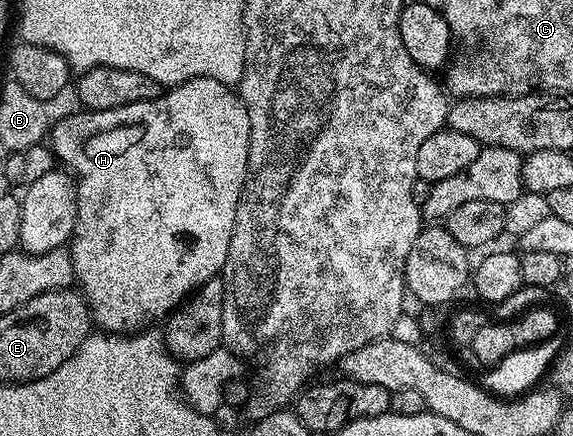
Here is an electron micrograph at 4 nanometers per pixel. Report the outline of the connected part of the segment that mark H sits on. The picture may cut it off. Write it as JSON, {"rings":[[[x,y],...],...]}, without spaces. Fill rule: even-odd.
{"rings":[[[197,77],[182,85],[167,88],[159,92],[157,97],[147,101],[128,103],[124,107],[78,112],[82,113],[70,113],[59,121],[57,118],[48,133],[48,141],[53,148],[55,158],[73,174],[78,182],[78,218],[74,224],[74,235],[68,242],[68,252],[74,267],[74,279],[82,296],[90,303],[90,315],[93,324],[99,330],[123,335],[146,331],[157,326],[154,324],[158,320],[161,322],[170,317],[183,304],[184,299],[189,298],[202,284],[219,276],[222,272],[232,239],[238,201],[242,198],[242,187],[246,184],[248,172],[250,124],[246,104],[231,86],[216,83],[216,79]]]}

